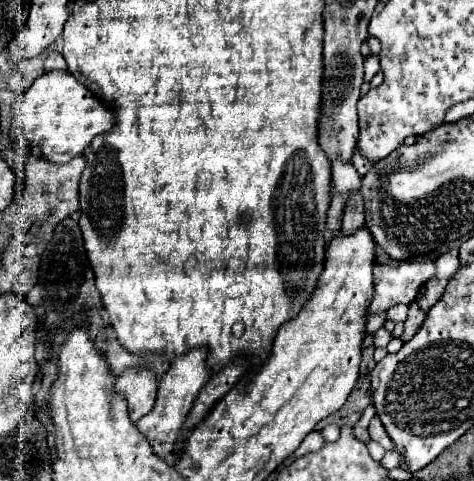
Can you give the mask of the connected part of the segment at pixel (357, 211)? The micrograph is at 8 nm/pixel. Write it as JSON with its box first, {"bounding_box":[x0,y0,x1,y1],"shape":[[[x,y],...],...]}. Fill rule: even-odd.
{"bounding_box":[341,192,365,232],"shape":[[[355,192],[345,208],[343,214],[343,226],[341,232],[355,232],[355,228],[361,228],[365,224],[365,216],[363,216],[363,200],[361,194]]]}

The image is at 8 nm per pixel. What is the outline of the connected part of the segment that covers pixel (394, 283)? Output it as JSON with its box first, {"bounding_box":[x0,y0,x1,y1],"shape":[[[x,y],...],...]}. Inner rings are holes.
{"bounding_box":[369,264,435,314],"shape":[[[375,264],[375,292],[369,314],[385,312],[395,304],[411,304],[425,282],[435,278],[433,264],[403,264],[399,268],[383,268]]]}

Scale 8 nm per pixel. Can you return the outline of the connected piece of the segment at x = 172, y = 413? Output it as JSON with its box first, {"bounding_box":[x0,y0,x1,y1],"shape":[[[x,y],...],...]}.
{"bounding_box":[137,348,211,458],"shape":[[[195,348],[195,352],[189,352],[185,356],[175,356],[171,360],[169,370],[165,372],[165,376],[159,382],[155,406],[151,408],[151,412],[147,416],[143,416],[137,422],[137,428],[145,434],[153,452],[159,458],[167,458],[173,452],[177,436],[181,432],[181,426],[193,406],[193,400],[197,398],[197,392],[203,388],[203,384],[209,378],[211,378],[211,372],[207,372],[207,352],[203,352],[203,348]]]}

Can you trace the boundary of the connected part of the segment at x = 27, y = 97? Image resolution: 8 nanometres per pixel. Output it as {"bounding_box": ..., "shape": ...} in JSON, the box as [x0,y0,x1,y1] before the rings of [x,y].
{"bounding_box":[11,72,113,164],"shape":[[[47,72],[39,76],[33,86],[15,104],[11,140],[21,138],[41,150],[41,156],[53,164],[65,164],[71,158],[83,154],[97,134],[107,132],[113,126],[113,114],[105,104],[95,98],[73,74]]]}

